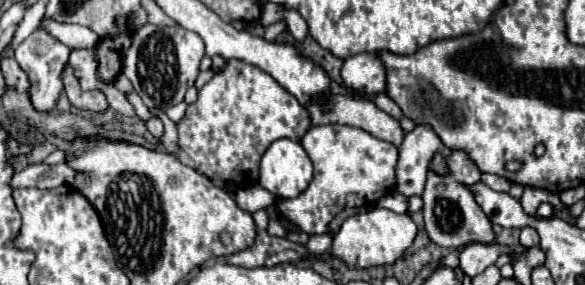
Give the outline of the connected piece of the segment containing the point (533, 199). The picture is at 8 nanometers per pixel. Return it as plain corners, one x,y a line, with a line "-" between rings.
524,187
522,207
526,209
526,213
536,213
536,209
538,209
540,203
550,203
556,213
562,213
562,211
568,209
568,207
560,201
558,193
550,193
550,191
546,191
546,189
536,189
536,187

